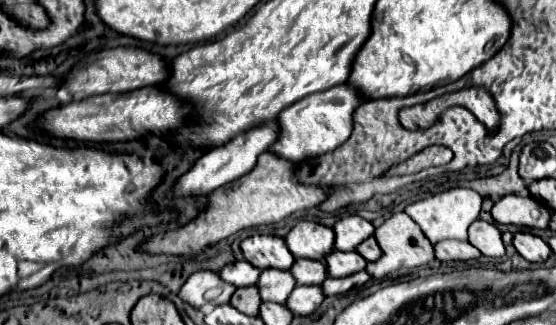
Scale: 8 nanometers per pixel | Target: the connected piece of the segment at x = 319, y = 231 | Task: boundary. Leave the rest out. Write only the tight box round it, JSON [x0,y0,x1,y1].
[286,221,334,261]

